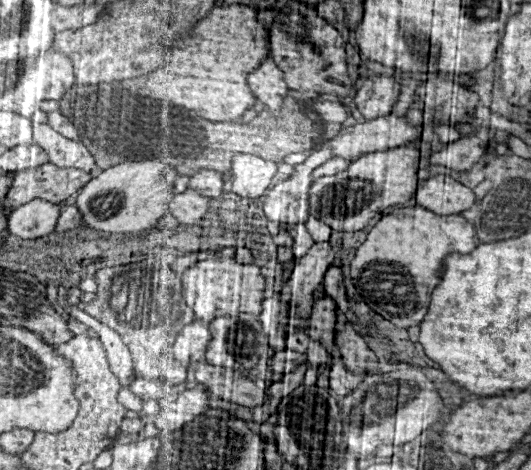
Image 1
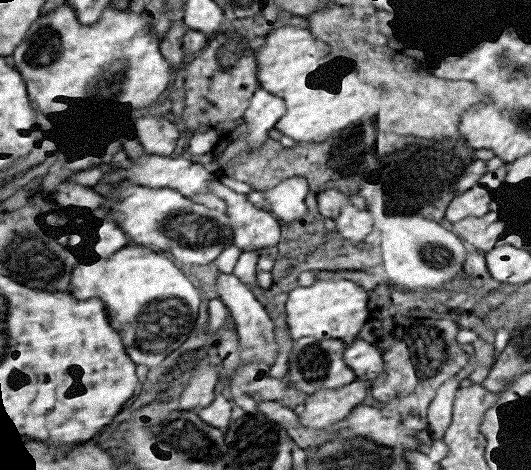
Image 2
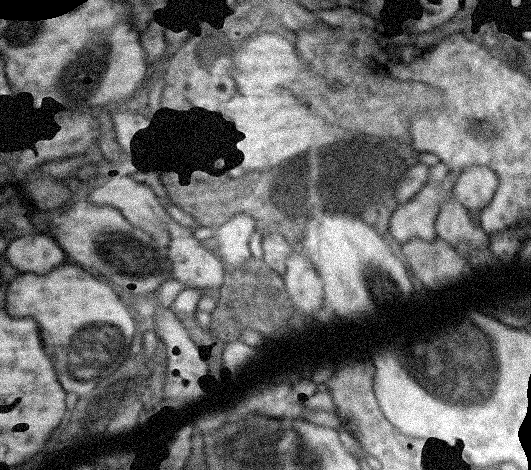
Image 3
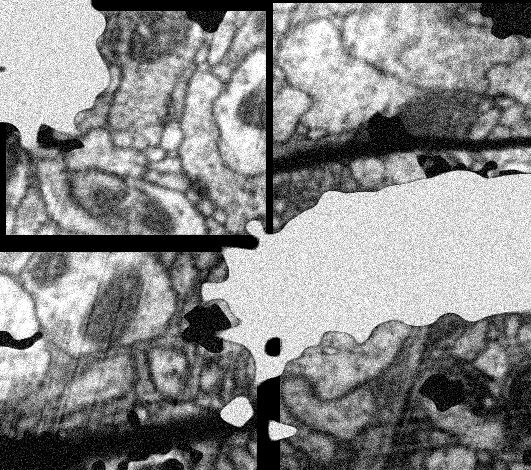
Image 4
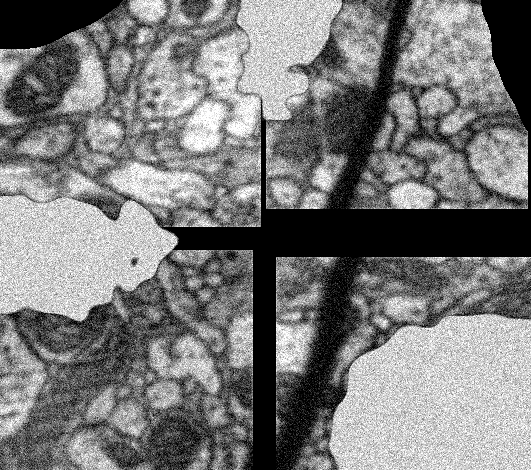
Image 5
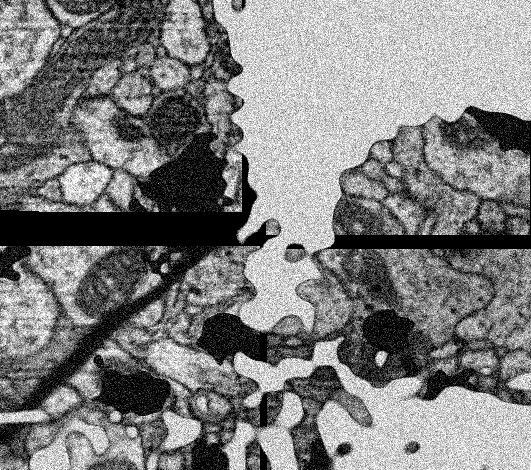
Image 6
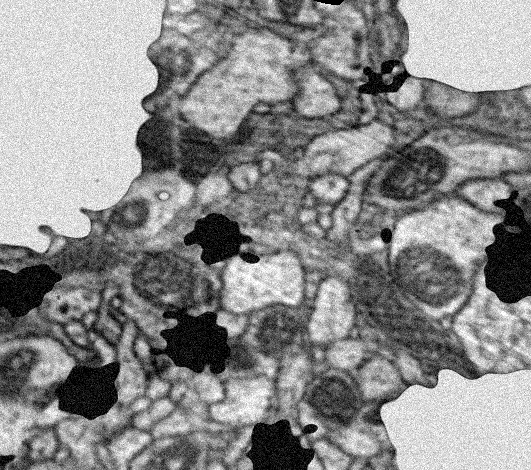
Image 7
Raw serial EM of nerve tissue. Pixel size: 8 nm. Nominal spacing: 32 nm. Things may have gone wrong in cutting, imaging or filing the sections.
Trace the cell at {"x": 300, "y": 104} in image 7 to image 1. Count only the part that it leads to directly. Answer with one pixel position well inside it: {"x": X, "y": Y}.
{"x": 267, "y": 84}

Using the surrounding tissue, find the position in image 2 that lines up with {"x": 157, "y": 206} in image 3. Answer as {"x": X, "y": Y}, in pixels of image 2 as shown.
{"x": 212, "y": 180}

